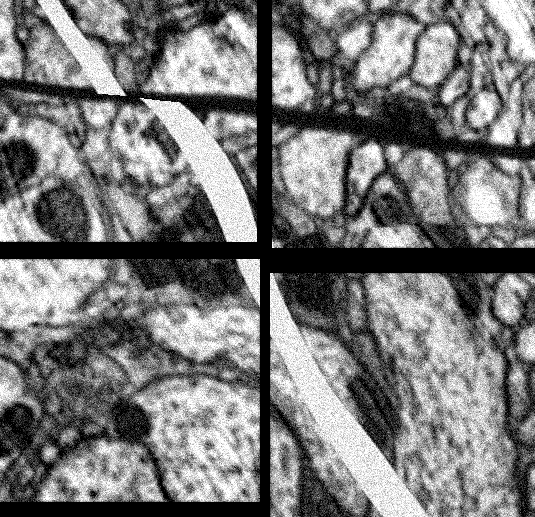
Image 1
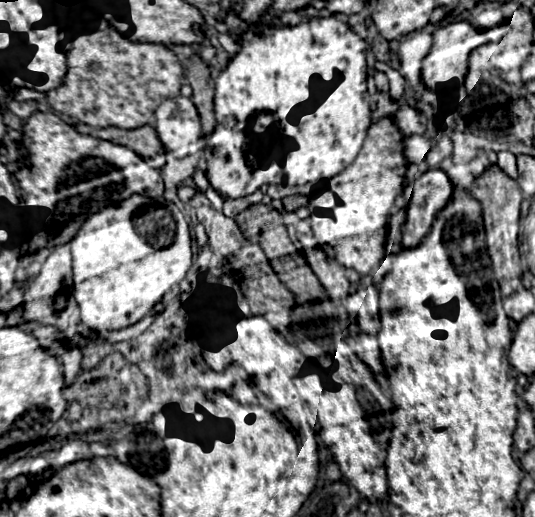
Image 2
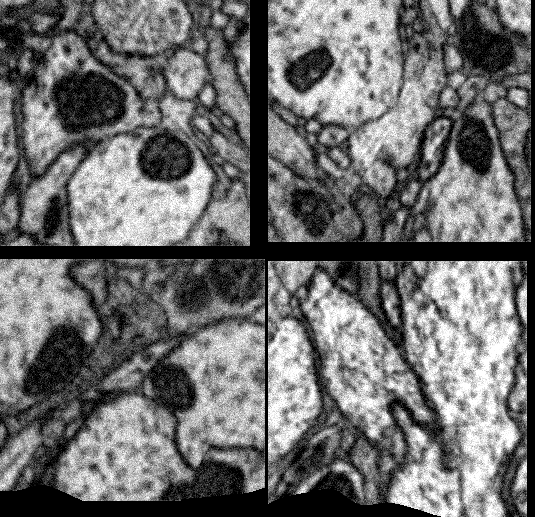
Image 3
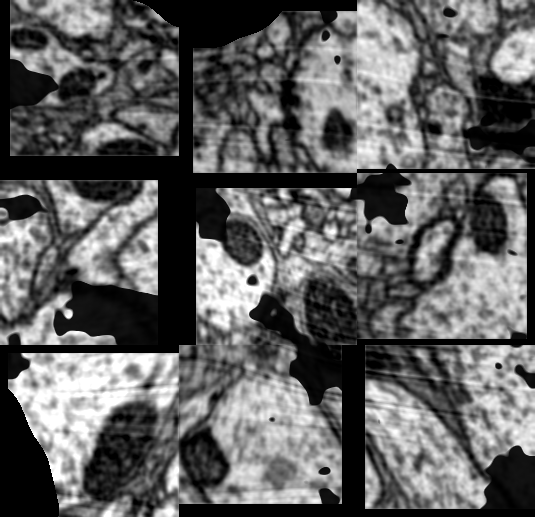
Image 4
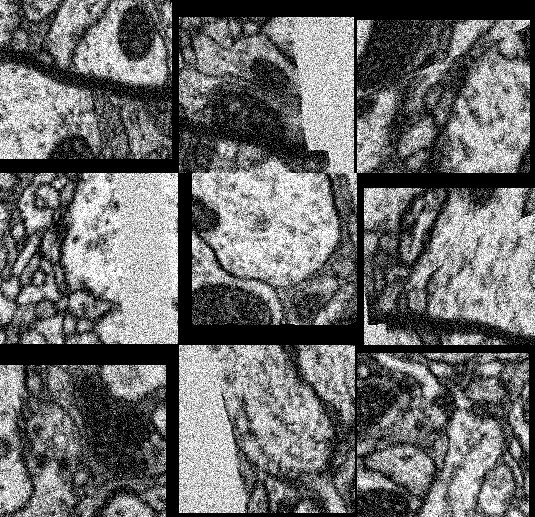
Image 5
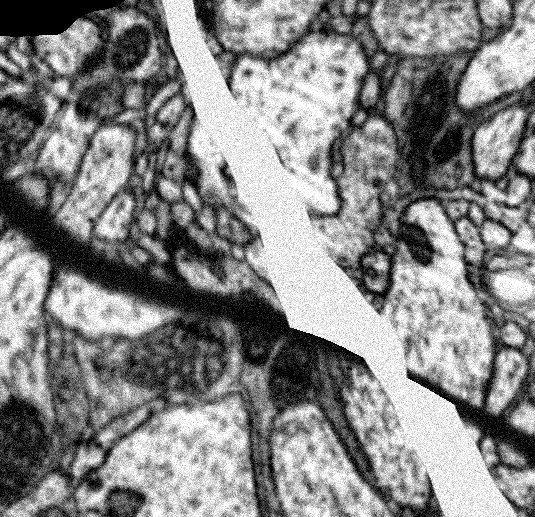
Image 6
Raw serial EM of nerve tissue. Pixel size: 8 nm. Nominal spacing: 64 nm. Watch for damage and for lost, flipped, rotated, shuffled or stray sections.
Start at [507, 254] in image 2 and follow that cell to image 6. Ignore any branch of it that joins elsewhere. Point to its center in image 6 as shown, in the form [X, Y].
[466, 230]

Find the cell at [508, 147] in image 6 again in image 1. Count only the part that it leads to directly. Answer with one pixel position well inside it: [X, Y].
[438, 50]

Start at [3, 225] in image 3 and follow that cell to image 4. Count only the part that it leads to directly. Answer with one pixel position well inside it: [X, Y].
[50, 261]

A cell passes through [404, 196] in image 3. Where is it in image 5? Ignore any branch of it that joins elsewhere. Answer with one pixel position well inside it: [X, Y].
[392, 275]

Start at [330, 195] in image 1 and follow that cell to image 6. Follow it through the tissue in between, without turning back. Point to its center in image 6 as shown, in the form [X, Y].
[337, 241]

